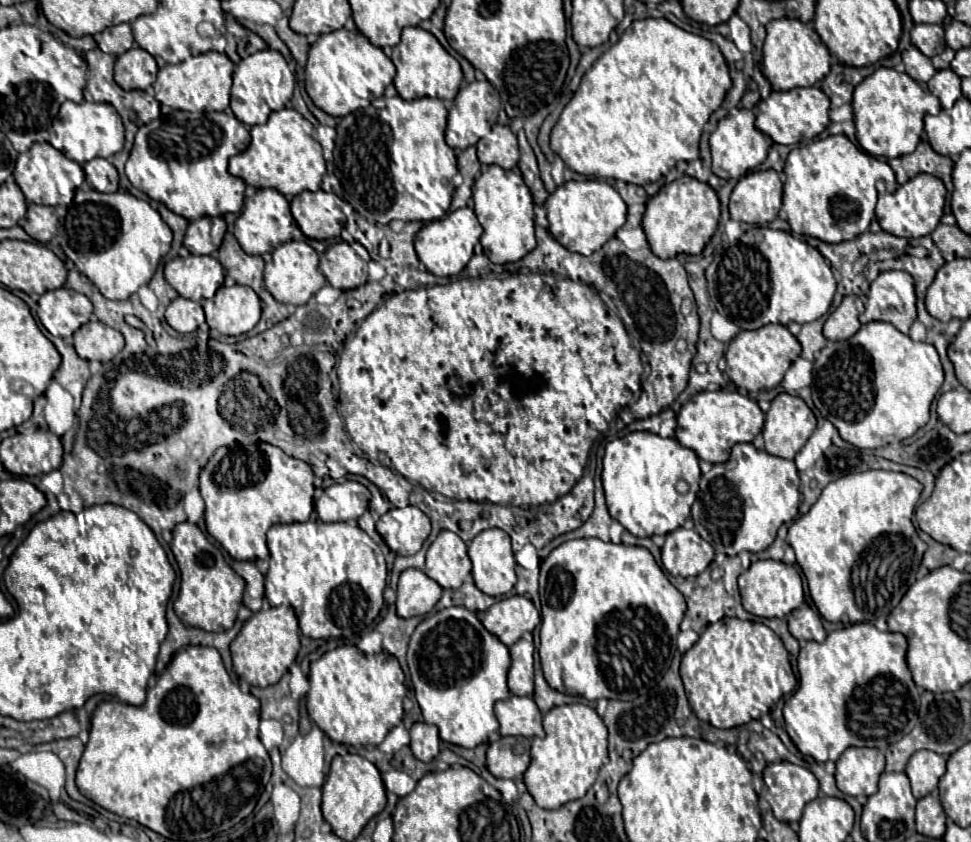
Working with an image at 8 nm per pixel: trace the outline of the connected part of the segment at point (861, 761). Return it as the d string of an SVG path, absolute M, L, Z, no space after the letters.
M848 747L836 761L836 783L846 795L872 795L884 771L884 753L870 747Z

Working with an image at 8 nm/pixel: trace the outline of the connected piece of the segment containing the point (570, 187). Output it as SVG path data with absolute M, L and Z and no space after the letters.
M596 179L566 181L546 199L544 209L550 221L548 231L554 235L554 239L568 251L580 255L592 255L602 249L602 245L612 239L626 221L626 203L622 201L620 193L612 185Z

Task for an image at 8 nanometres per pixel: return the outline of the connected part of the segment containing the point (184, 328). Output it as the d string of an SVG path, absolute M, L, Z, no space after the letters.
M176 297L168 305L168 309L166 309L166 321L178 333L192 333L192 331L200 329L206 323L202 305L196 303L196 301L184 299L184 297Z

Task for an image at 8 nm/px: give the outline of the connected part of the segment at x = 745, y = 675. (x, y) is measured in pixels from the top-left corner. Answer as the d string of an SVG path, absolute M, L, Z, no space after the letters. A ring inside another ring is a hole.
M724 617L718 623L706 627L700 639L688 649L682 657L680 675L686 687L688 701L698 715L700 721L706 721L718 729L732 729L740 727L752 719L760 719L762 715L770 713L770 709L784 697L796 689L796 677L790 667L788 651L780 637L758 621L740 621L732 617Z

